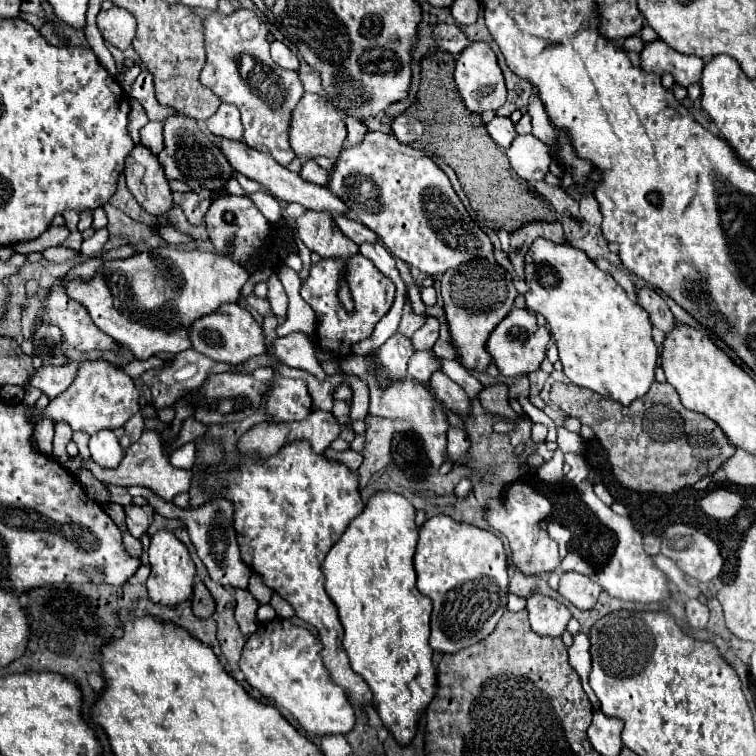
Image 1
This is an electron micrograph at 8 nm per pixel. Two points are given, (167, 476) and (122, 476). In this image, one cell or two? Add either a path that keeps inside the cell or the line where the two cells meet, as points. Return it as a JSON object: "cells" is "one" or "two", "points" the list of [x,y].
{"cells":"one","points":[[144,477]]}

